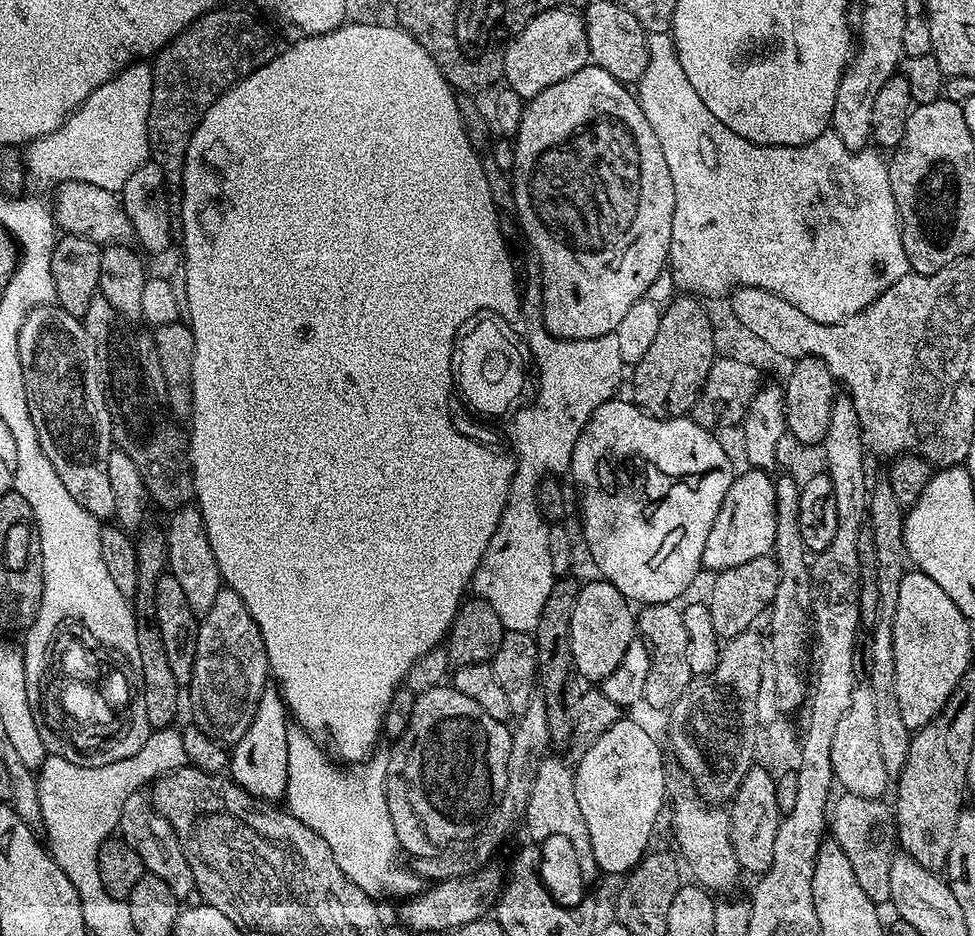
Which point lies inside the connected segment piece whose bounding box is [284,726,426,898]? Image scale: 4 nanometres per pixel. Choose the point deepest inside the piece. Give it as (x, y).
(349, 812)

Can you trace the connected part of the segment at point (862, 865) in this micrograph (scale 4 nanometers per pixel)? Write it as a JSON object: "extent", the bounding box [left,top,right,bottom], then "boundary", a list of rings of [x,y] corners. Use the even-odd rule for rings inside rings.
{"extent":[830,792,898,906],"boundary":[[[844,792],[835,797],[830,808],[830,836],[842,846],[842,854],[850,858],[854,875],[862,885],[866,898],[878,906],[891,901],[890,866],[893,856],[898,852],[896,839],[896,817],[893,809],[884,805],[883,799],[862,798],[858,794]],[[837,799],[837,800],[836,800]]]}

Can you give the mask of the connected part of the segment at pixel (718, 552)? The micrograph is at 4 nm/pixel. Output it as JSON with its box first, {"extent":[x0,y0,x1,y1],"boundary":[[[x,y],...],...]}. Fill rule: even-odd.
{"extent":[702,470,776,573],"boundary":[[[747,470],[735,477],[726,490],[726,498],[722,498],[722,510],[718,510],[718,518],[714,518],[714,526],[710,526],[710,534],[706,537],[706,550],[702,550],[703,567],[719,573],[730,567],[740,566],[744,562],[753,561],[769,555],[774,549],[776,537],[776,482],[767,472]]]}

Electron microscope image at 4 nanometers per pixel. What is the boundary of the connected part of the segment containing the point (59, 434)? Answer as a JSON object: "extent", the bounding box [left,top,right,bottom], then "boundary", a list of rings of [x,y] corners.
{"extent":[18,302,116,522],"boundary":[[[55,302],[43,304],[34,310],[30,310],[26,314],[26,322],[22,322],[22,330],[18,330],[18,358],[22,362],[22,378],[26,382],[26,406],[30,406],[30,418],[34,422],[34,430],[38,430],[38,442],[42,446],[42,450],[46,450],[46,458],[50,458],[54,470],[58,470],[58,478],[62,478],[62,486],[66,486],[66,490],[70,490],[74,502],[78,502],[78,506],[82,506],[90,515],[104,522],[115,517],[116,514],[114,510],[114,490],[110,486],[110,473],[106,471],[106,462],[108,456],[112,453],[114,441],[112,438],[112,416],[108,412],[109,397],[106,395],[106,388],[102,383],[102,368],[100,372],[100,360],[96,355],[98,355],[98,349],[91,338],[88,337],[83,319],[70,314]]]}

